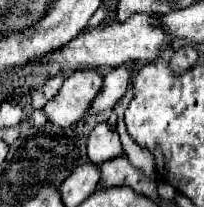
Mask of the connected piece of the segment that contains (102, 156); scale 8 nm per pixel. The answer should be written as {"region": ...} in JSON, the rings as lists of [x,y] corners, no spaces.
{"region":[[[108,122],[98,124],[88,136],[88,162],[98,166],[118,156],[124,156],[124,148],[116,128],[110,126]]]}

